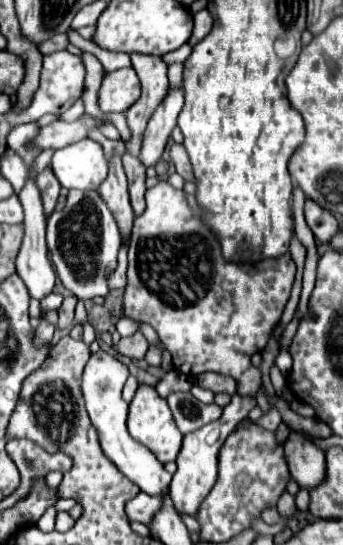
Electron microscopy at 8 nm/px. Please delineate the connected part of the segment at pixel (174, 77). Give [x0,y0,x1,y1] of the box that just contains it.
[169,63,183,89]

